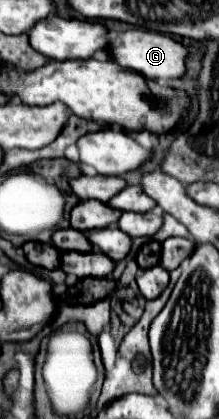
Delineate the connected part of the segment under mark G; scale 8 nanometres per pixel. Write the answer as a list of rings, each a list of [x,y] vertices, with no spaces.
[[[127,30],[127,32],[121,32],[121,36],[117,36],[111,42],[109,54],[117,64],[131,68],[143,74],[145,78],[177,80],[177,78],[183,78],[187,72],[185,62],[189,58],[189,48],[165,34],[155,34],[155,32],[145,32],[145,30]]]

